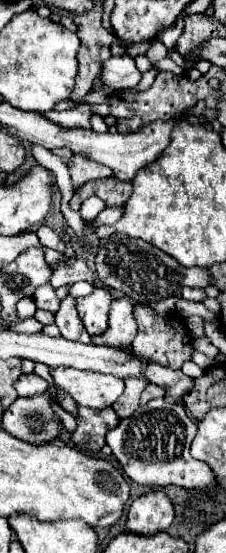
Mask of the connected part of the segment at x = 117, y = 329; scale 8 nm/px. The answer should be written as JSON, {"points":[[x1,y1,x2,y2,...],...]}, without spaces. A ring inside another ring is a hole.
{"points":[[129,297,113,299,109,311,109,327,103,335,93,337,95,345,109,345,109,347,129,347,135,339,137,323,133,317,133,301]]}

